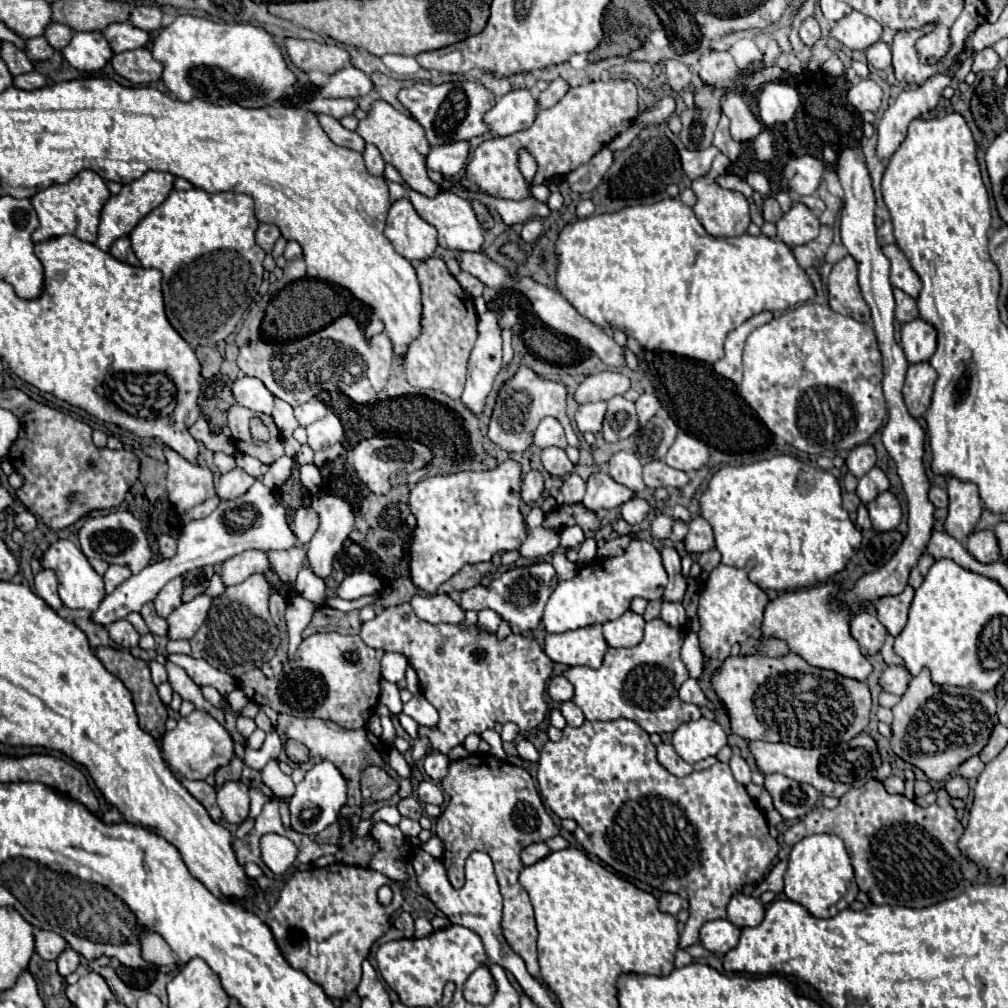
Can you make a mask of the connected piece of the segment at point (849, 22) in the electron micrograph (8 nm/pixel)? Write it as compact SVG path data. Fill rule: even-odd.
M855 10L831 28L831 36L851 50L867 50L871 44L881 40L881 34L883 28L879 22Z

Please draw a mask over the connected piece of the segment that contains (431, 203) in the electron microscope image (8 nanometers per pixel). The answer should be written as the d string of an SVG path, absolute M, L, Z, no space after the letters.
M409 190L407 196L409 196L409 202L413 204L415 212L425 222L429 222L431 226L437 228L439 246L443 246L447 250L471 250L471 252L481 250L483 228L481 228L479 220L475 218L475 212L473 212L473 208L471 208L471 204L467 200L463 200L463 198L459 198L457 194L451 194L451 192L439 192L437 196L429 198L429 196L423 196L421 192Z

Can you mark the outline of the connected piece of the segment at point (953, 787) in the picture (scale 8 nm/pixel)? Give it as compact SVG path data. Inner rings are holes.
M955 774L953 778L949 778L947 782L945 782L945 790L949 792L949 796L951 798L967 798L967 794L969 794L969 784L967 784L967 780L965 778L961 778L959 774Z

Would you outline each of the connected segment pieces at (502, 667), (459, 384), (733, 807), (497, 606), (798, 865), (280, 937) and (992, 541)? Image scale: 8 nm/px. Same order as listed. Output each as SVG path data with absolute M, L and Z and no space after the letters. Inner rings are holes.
M399 604L383 610L375 620L363 622L361 634L363 642L371 648L383 648L385 652L401 652L405 654L423 688L425 698L437 708L439 722L435 728L419 728L419 736L425 736L433 748L441 754L447 754L453 746L463 744L467 734L481 734L487 728L493 728L495 722L515 722L521 730L535 728L547 716L545 704L545 688L553 672L553 662L541 650L541 646L525 636L507 636L505 640L497 640L495 634L477 632L477 628L461 630L453 624L429 624L415 616L411 604Z
M441 258L419 262L417 276L423 298L423 334L409 346L405 356L405 376L411 386L439 390L449 398L459 398L465 386L467 360L477 340L477 312L473 298L449 274Z
M585 720L579 728L565 726L559 742L549 740L543 746L537 782L547 806L559 818L577 822L573 838L585 852L597 856L627 878L649 884L661 892L679 894L689 902L689 920L685 922L679 940L681 948L699 944L699 928L709 920L725 918L725 908L731 896L747 884L761 882L765 870L769 870L779 852L779 844L771 838L765 816L751 800L745 786L735 782L729 764L717 762L703 772L677 778L657 762L649 734L633 720Z
M535 562L529 566L515 566L507 572L503 572L499 578L495 578L489 586L475 586L465 592L461 592L459 606L463 612L467 610L493 610L501 616L503 622L507 622L513 630L513 634L525 634L539 626L543 608L551 596L551 592L557 586L557 572L549 562Z
M815 834L797 842L789 856L785 874L785 894L789 900L807 908L815 918L831 918L851 906L859 888L843 840L835 834Z
M335 862L323 868L297 870L283 886L265 924L271 928L281 954L293 968L305 972L325 990L325 994L329 994L329 998L345 1000L359 986L361 962L367 958L373 942L391 928L391 916L401 908L401 902L401 888L383 874ZM383 884L391 886L395 892L387 906L377 900L377 890ZM309 940L331 946L323 946L319 954L313 956L309 954Z
M975 530L965 548L969 550L969 554L979 560L981 564L989 564L989 562L997 562L1001 560L999 556L999 544L997 544L997 538L993 532L985 532L985 530Z

